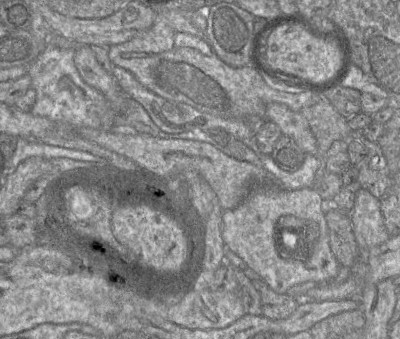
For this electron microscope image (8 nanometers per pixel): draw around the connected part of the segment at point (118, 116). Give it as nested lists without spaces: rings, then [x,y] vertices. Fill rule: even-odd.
[[[48,43],[44,51],[30,63],[27,74],[31,77],[31,88],[36,91],[36,102],[31,110],[33,115],[46,117],[73,128],[90,127],[119,134],[148,134],[165,139],[207,142],[234,159],[261,165],[260,153],[256,153],[250,146],[235,137],[230,137],[226,144],[220,144],[207,131],[197,129],[172,134],[162,131],[143,106],[130,97],[126,98],[124,110],[115,110],[100,91],[82,79],[74,63],[74,53],[74,49],[61,49]],[[63,76],[71,78],[72,85],[69,88],[59,88],[59,81]]]

